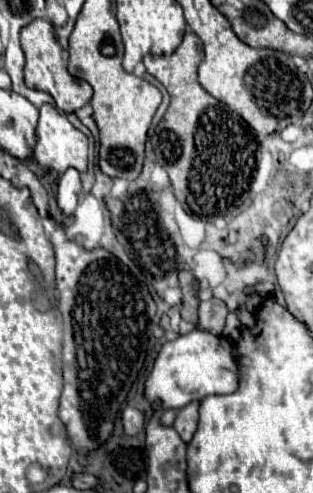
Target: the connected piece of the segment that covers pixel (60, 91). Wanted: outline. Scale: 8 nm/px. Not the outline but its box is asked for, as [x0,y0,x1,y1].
[21,18,93,114]

